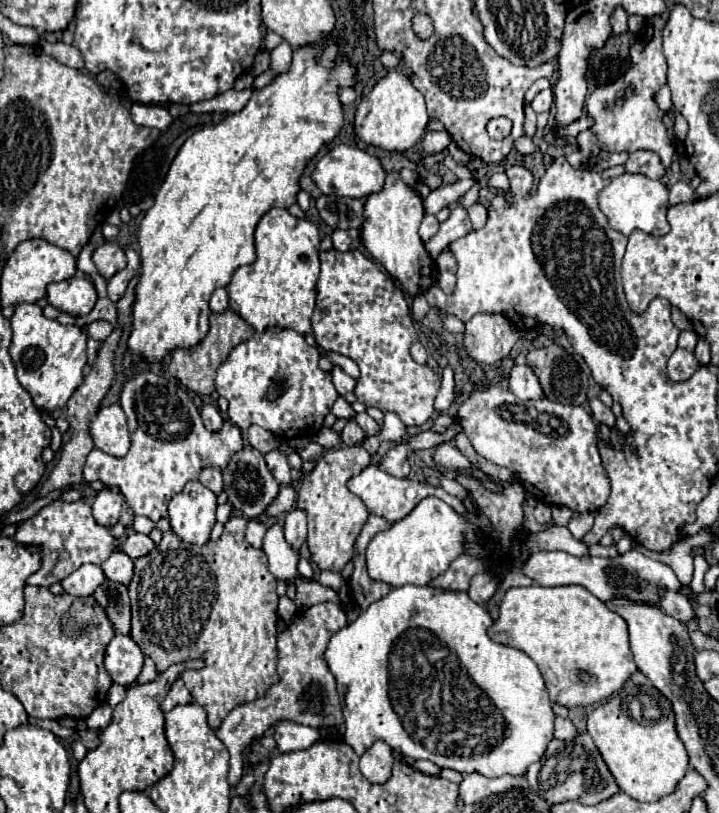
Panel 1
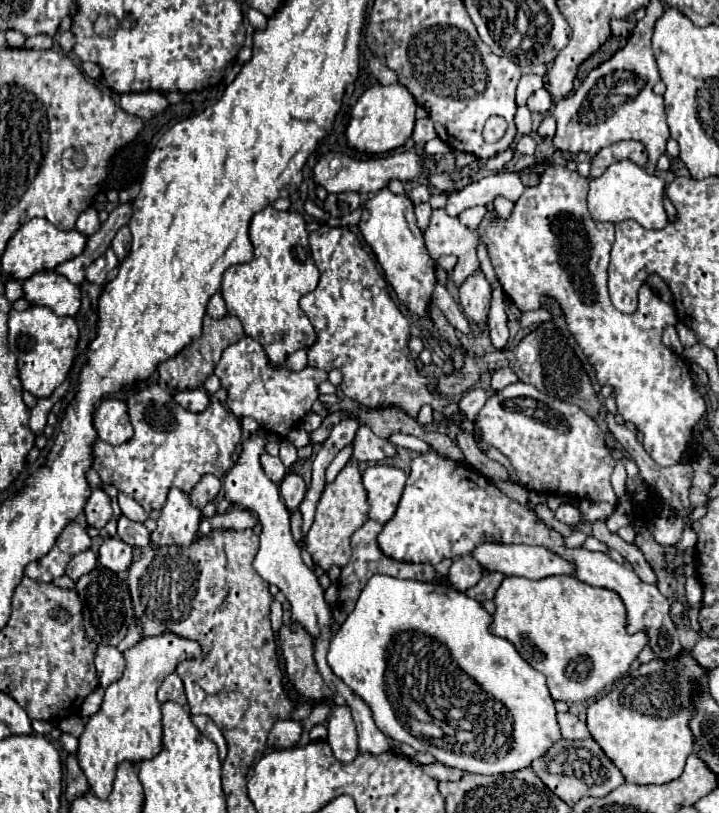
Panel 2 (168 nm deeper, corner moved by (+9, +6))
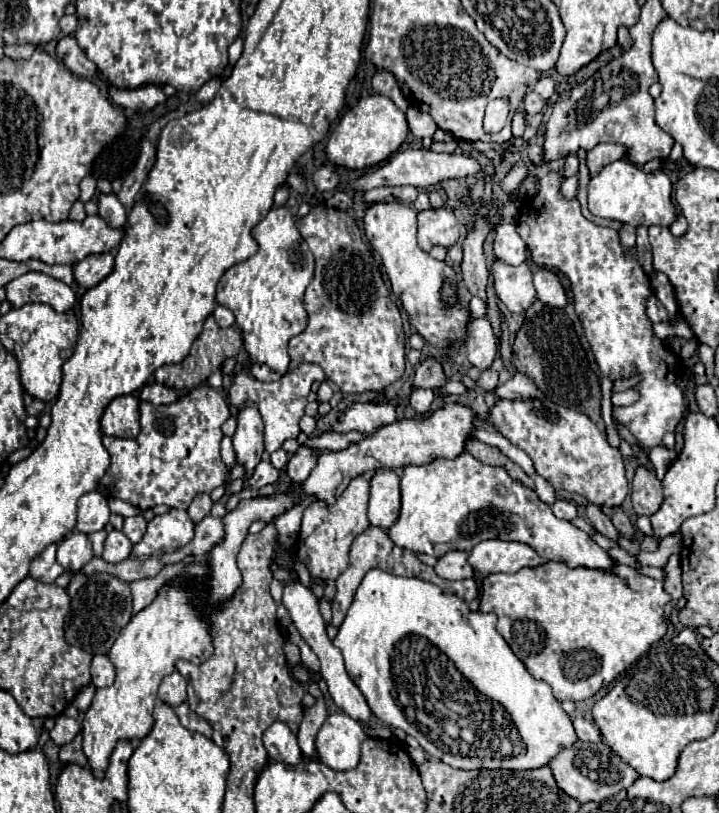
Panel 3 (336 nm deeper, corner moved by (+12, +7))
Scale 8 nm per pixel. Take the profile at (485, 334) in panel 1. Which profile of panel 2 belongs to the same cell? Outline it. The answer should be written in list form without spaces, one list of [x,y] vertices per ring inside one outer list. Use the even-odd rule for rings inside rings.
[[[482,270],[474,272],[460,284],[460,304],[464,314],[472,322],[486,324],[490,300],[492,300],[492,286]]]

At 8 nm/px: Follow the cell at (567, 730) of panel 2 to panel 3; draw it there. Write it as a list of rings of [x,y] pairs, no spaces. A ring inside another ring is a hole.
[[[573,717],[573,727],[575,727],[575,733],[577,733],[577,739],[579,741],[587,741],[587,743],[599,743],[601,741],[601,735],[597,737],[597,725],[587,721],[587,719],[579,719],[579,717]]]

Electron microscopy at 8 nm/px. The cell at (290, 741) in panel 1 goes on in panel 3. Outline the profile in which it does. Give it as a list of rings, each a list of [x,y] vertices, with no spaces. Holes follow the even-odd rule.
[[[275,721],[265,731],[263,745],[269,753],[269,759],[283,759],[283,763],[299,763],[299,759],[301,759],[297,735],[281,721]]]

